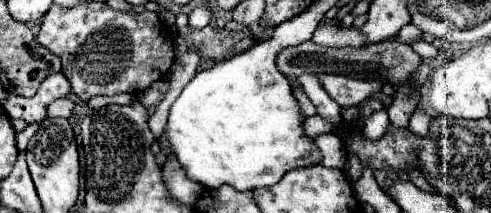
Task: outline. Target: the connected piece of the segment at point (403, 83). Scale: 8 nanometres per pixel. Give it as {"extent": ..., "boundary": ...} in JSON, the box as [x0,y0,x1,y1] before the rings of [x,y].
{"extent":[277,39,421,129],"boundary":[[[397,39],[383,41],[371,47],[359,47],[359,49],[331,49],[331,47],[319,47],[311,41],[305,41],[301,45],[287,47],[277,55],[277,67],[289,79],[297,79],[305,73],[315,73],[315,71],[335,71],[341,75],[351,75],[353,79],[379,81],[381,85],[391,85],[395,91],[393,91],[393,103],[387,109],[387,113],[389,113],[391,125],[397,129],[407,129],[409,117],[419,105],[421,87],[417,87],[411,79],[413,73],[419,69],[419,65],[421,65],[421,59],[411,49],[411,45],[399,43]]]}

